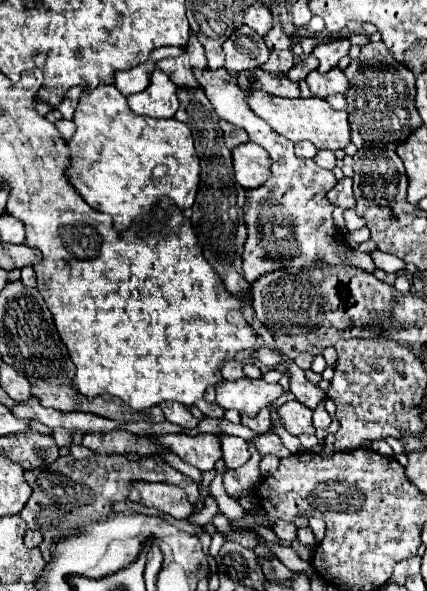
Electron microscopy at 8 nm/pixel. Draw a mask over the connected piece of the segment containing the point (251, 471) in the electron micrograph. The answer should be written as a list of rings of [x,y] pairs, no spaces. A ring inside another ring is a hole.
[[[253,450],[253,458],[245,466],[225,472],[223,482],[225,482],[227,496],[231,496],[233,500],[239,500],[241,492],[247,490],[257,478],[259,478],[259,454],[257,450]]]

